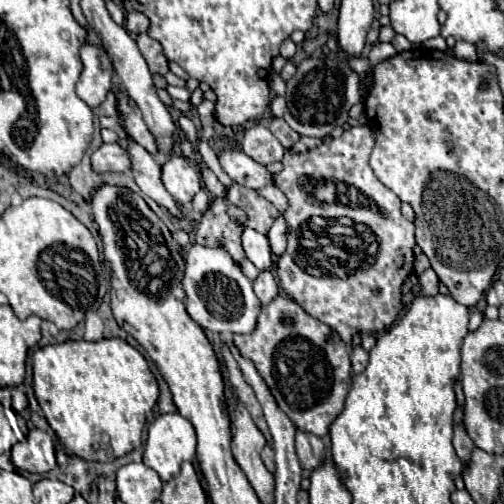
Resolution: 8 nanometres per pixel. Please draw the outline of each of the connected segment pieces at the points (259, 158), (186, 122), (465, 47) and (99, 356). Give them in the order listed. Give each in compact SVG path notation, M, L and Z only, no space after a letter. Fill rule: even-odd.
M255 124L245 130L241 148L247 156L251 156L255 162L265 166L273 162L281 162L285 154L285 148L281 146L281 142L263 124Z
M181 114L178 119L178 126L192 144L197 143L197 130L190 118L188 118L185 114Z
M464 41L456 42L454 47L454 54L459 59L467 61L477 60L477 53L475 46Z
M103 338L99 342L87 342L87 340L67 340L63 344L49 344L49 346L43 346L43 348L37 348L31 356L33 360L33 390L35 390L35 398L39 402L39 406L43 408L45 412L45 418L49 422L49 426L55 430L57 438L79 458L83 460L93 460L93 462L111 462L119 456L125 456L129 454L131 450L139 448L141 446L141 432L143 432L143 426L147 422L147 412L151 412L151 408L155 406L157 402L157 396L159 396L159 386L157 386L157 380L155 376L151 374L149 370L149 364L147 360L143 358L143 354L139 350L135 350L131 344L127 344L125 340L121 338Z

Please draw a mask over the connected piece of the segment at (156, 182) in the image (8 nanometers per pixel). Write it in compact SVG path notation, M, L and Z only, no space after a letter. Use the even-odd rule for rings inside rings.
M127 136L127 152L131 156L131 172L141 192L151 196L159 206L165 206L173 216L181 216L179 206L161 182L161 166L153 160L145 148L141 148L131 136Z

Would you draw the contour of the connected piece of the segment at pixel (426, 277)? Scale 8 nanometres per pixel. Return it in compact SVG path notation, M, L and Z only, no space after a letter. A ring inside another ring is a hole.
M431 268L425 270L425 272L419 276L419 286L421 286L421 294L423 294L423 296L435 296L435 294L439 294L439 290L437 290L437 286L439 286L437 274L435 274Z

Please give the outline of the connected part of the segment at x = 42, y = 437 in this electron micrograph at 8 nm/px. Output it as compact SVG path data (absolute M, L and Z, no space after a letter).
M37 428L30 430L23 442L17 442L11 448L11 460L19 470L39 474L49 472L55 466L55 450L51 436Z

